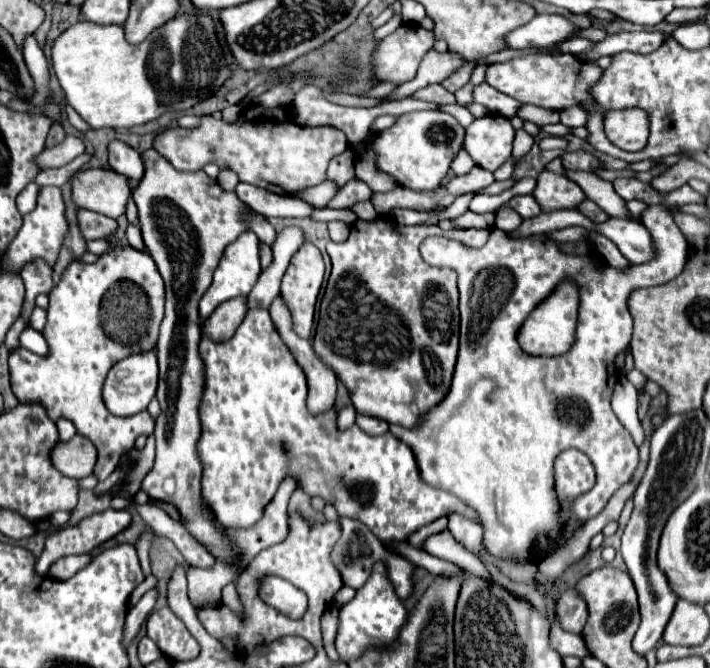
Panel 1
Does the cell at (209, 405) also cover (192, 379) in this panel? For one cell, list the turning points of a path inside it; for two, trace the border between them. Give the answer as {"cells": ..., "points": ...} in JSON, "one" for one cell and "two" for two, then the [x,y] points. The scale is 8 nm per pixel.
{"cells":"two","points":[[202,332],[199,353],[203,360],[204,387],[198,412],[201,434],[200,439],[197,441],[197,459],[200,459],[202,467],[201,485]]}

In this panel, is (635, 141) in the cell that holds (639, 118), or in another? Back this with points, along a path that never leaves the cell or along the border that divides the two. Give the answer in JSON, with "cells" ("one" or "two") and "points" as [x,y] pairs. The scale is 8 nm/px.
{"cells":"one","points":[[631,129]]}

